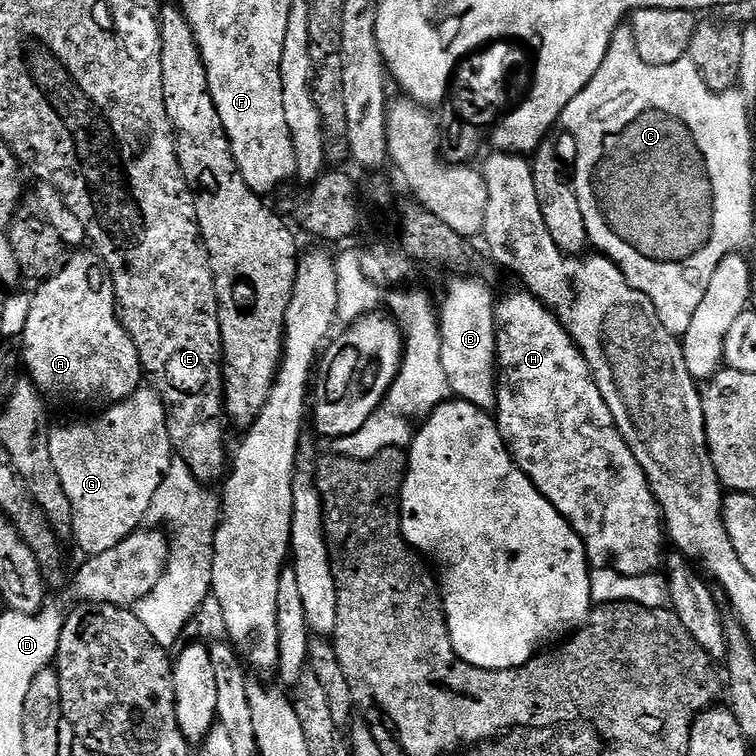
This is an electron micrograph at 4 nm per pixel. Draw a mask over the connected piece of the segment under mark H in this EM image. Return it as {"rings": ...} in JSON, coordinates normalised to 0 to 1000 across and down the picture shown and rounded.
{"rings":[[[687,384],[688,386],[677,386],[673,392],[667,392],[655,398],[653,402],[653,414],[656,423],[656,485],[659,488],[659,496],[656,499],[656,538],[653,541],[653,554],[656,557],[657,566],[661,567],[661,577],[667,582],[668,587],[672,590],[672,597],[677,601],[677,607],[683,610],[683,616],[689,619],[698,628],[698,634],[704,636],[704,642],[708,643],[709,647],[713,648],[721,656],[726,664],[735,671],[738,675],[738,680],[743,687],[751,690],[751,694],[766,706],[769,717],[772,720],[772,726],[775,728],[775,733],[778,734],[778,745],[782,747],[784,753],[790,751],[810,751],[817,759],[823,759],[824,762],[849,762],[857,758],[866,758],[869,755],[870,749],[876,746],[876,735],[873,741],[873,718],[880,718],[881,709],[876,702],[876,679],[868,665],[868,657],[862,655],[862,646],[857,640],[856,632],[852,630],[851,622],[844,616],[844,611],[839,606],[839,601],[835,595],[828,590],[828,585],[823,579],[823,574],[815,566],[815,560],[812,558],[812,553],[807,548],[807,542],[802,537],[802,532],[796,526],[796,521],[791,516],[791,511],[788,509],[788,503],[783,497],[783,491],[780,489],[780,484],[775,479],[775,474],[772,472],[771,466],[769,466],[767,459],[761,455],[757,450],[757,444],[754,440],[746,435],[745,429],[741,427],[737,417],[730,409],[724,407],[721,402],[717,401],[716,397],[710,397],[708,392],[704,390],[702,386],[697,384]]]}

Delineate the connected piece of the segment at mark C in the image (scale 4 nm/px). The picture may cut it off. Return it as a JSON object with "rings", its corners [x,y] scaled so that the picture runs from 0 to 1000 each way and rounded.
{"rings":[[[819,38],[811,48],[786,103],[772,115],[770,124],[765,124],[765,130],[754,132],[754,138],[741,152],[743,169],[753,175],[758,188],[762,189],[759,247],[765,272],[770,278],[770,288],[775,294],[782,327],[790,335],[811,344],[824,357],[827,368],[836,378],[862,396],[862,402],[873,417],[873,425],[892,442],[902,442],[913,431],[913,421],[918,421],[918,410],[923,410],[926,393],[937,381],[937,366],[950,357],[956,344],[975,332],[974,327],[983,320],[984,311],[995,302],[995,175],[989,134],[976,119],[942,122],[922,104],[910,106],[909,98],[902,91],[901,86],[890,86],[888,91],[882,91],[851,82],[835,44],[829,38]]]}

